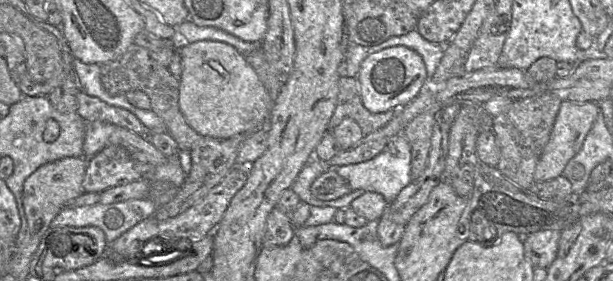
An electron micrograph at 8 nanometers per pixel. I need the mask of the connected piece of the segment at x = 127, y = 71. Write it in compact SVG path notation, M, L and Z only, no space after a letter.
M131 45L119 58L100 65L100 78L103 87L110 95L126 95L133 90L141 90L150 98L151 109L164 122L167 132L175 139L179 150L190 151L201 136L187 122L179 106L180 81L168 67L160 65L150 57L148 49Z

